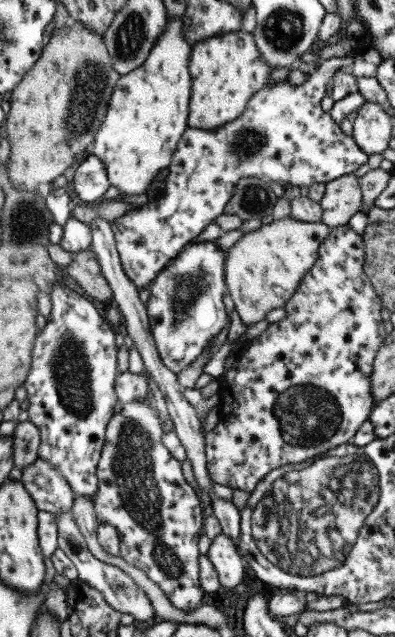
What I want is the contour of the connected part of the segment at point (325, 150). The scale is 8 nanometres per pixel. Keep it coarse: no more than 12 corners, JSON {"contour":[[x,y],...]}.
{"contour":[[352,56],[186,128],[164,193],[110,221],[150,289],[253,176],[310,187],[368,156],[321,109]]}

